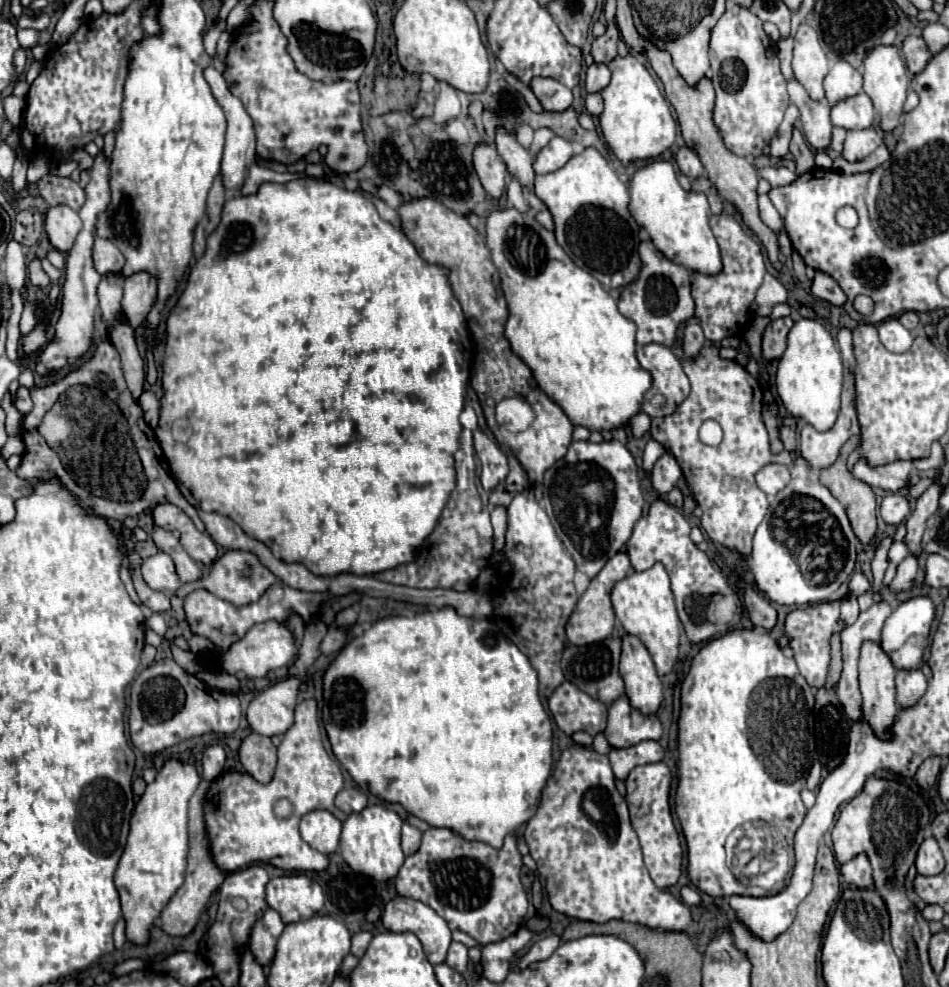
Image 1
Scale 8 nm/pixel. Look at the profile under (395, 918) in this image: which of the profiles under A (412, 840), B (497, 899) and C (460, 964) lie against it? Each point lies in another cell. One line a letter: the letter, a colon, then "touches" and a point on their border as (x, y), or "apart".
A: apart
B: touches (430, 907)
C: touches (447, 951)

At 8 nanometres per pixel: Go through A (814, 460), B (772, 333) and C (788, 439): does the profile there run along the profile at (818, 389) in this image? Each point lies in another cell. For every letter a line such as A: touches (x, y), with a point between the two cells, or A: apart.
A: touches (841, 391)
B: touches (787, 341)
C: touches (795, 417)

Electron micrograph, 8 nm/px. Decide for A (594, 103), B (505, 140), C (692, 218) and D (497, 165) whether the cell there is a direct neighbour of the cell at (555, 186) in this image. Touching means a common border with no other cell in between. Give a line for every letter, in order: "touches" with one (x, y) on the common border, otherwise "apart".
A: apart
B: touches (537, 195)
C: touches (629, 209)
D: apart

